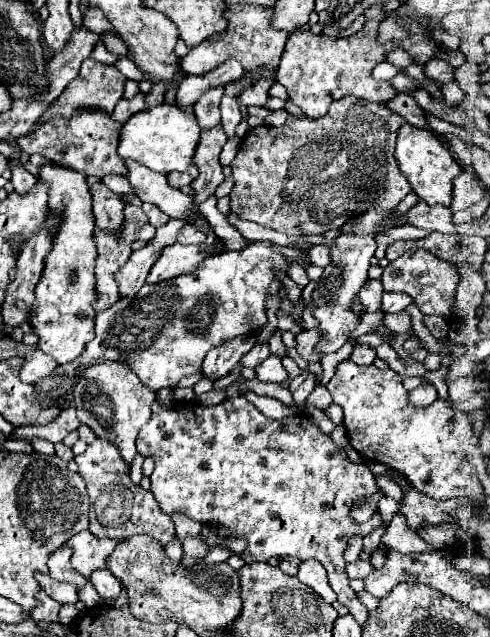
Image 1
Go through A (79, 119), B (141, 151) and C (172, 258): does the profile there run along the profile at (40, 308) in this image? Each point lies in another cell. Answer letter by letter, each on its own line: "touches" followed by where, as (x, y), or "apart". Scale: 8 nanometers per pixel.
A: touches (69, 168)
B: apart
C: apart

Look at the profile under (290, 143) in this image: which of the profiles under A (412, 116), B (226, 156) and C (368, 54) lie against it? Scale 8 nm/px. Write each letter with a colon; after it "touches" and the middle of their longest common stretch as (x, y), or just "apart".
A: touches (395, 112)
B: touches (236, 153)
C: touches (344, 97)

